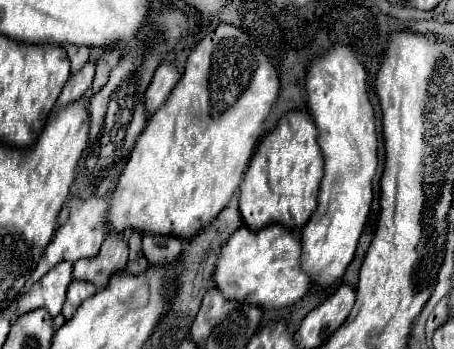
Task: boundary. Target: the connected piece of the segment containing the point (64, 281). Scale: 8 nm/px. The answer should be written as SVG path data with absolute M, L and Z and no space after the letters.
M60 262L50 272L46 272L32 288L30 292L18 302L18 314L46 308L50 316L58 316L66 298L66 288L72 282L72 264Z

